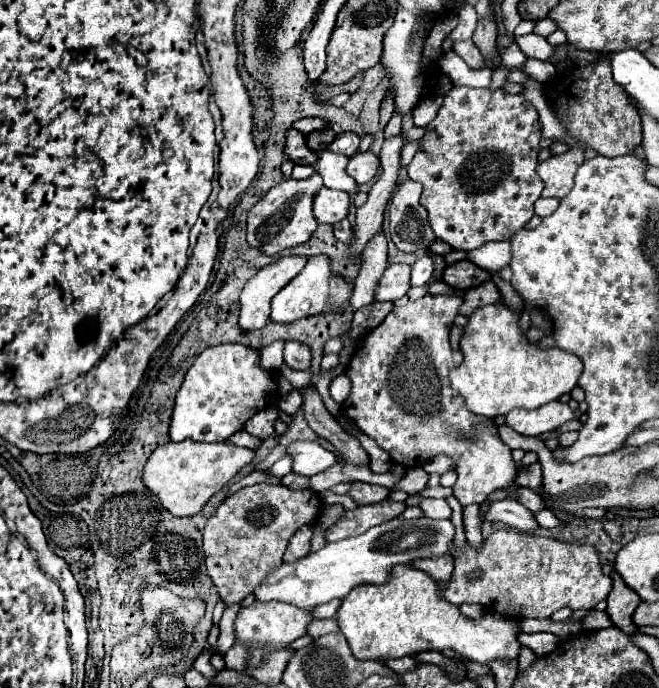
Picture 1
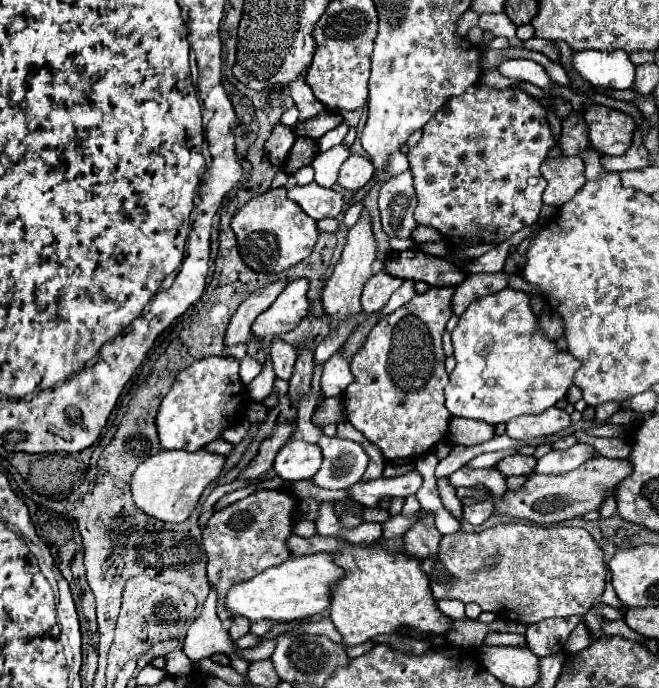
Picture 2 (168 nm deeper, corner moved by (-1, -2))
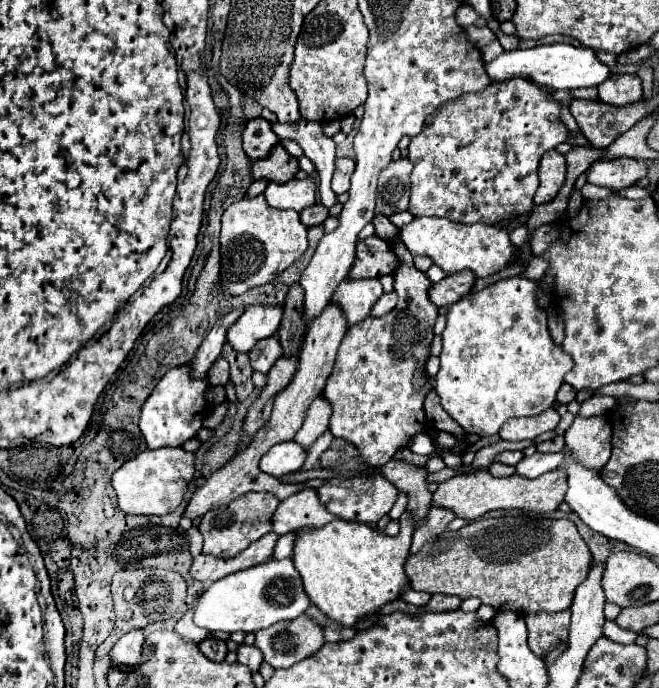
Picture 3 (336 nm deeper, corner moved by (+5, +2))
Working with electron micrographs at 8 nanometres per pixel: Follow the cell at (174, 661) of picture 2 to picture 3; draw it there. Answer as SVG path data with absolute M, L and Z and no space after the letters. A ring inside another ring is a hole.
M134 629L134 631L128 631L126 635L122 635L116 641L114 651L110 653L110 659L114 665L142 663L146 659L146 657L142 657L142 629Z

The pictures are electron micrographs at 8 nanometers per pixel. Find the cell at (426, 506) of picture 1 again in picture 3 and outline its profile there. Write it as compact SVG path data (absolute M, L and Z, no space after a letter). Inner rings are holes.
M302 489L280 501L272 515L272 533L284 535L302 527L322 527L334 519L338 517L326 511L314 489Z

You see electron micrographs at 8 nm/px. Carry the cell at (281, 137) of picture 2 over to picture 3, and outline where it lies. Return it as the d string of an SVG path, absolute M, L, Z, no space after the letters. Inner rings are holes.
M258 117L258 119L246 121L246 127L242 131L242 149L252 161L268 155L270 147L274 147L276 143L278 143L278 137L274 135L266 119Z

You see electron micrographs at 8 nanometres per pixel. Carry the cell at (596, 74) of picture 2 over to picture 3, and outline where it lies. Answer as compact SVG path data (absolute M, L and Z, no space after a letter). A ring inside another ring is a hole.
M552 43L552 45L538 45L532 49L516 49L516 51L498 55L484 67L486 67L486 75L490 77L490 81L508 81L512 77L528 77L536 85L544 85L554 91L598 87L602 81L608 79L608 73L610 73L610 69L596 59L592 49L574 47L570 43Z

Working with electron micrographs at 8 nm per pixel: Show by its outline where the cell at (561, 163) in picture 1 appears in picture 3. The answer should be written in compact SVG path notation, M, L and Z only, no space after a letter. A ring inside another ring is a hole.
M556 149L548 151L542 161L540 161L540 187L534 195L534 205L542 205L548 203L556 197L558 189L564 183L564 175L566 175L566 159L564 155L560 155Z

